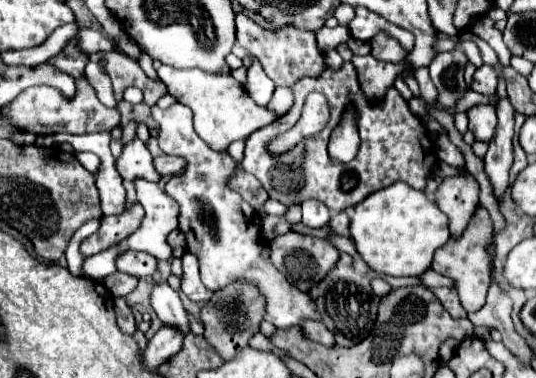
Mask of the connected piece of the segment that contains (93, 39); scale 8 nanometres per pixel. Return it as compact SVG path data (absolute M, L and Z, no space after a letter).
M80 28L78 38L80 38L80 46L84 46L90 54L92 52L108 52L108 50L112 50L112 40L108 40L104 34L100 34L96 30Z

